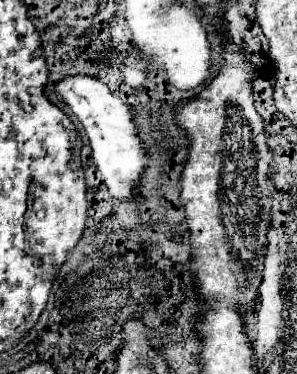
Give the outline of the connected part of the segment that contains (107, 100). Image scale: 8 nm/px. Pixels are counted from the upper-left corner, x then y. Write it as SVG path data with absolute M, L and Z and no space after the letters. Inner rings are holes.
M79 74L65 76L59 82L55 82L55 94L63 100L63 104L77 116L77 120L85 128L91 146L91 158L95 160L109 192L115 198L135 200L135 186L143 174L147 160L141 140L137 138L137 128L133 126L129 106L115 98L103 82Z

